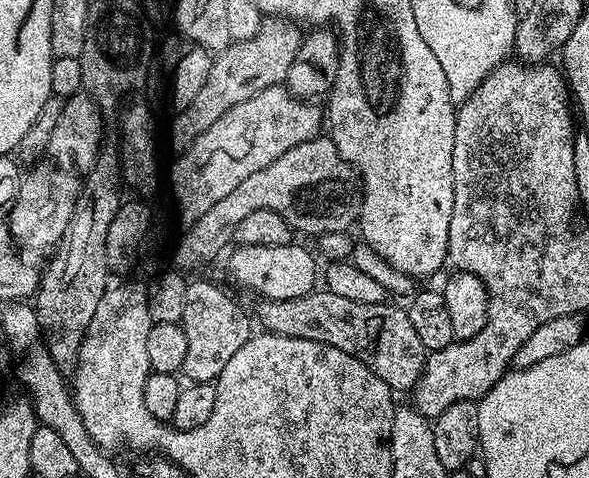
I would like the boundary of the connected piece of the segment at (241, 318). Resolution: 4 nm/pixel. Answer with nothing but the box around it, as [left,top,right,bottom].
[182,280,254,383]

